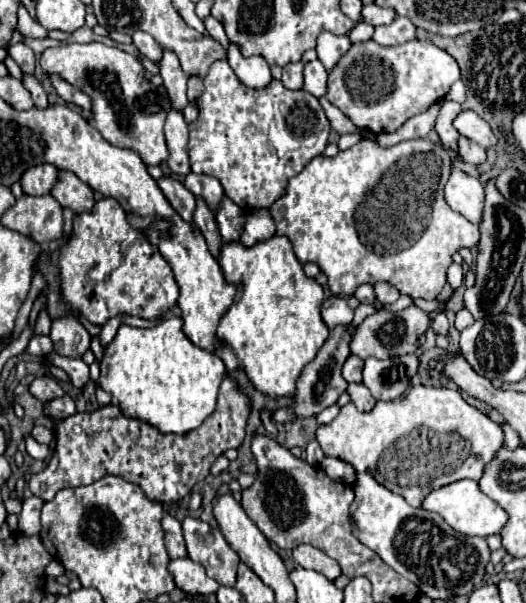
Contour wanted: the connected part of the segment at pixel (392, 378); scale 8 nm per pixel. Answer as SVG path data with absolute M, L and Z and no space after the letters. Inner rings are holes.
M418 353L404 355L404 357L390 357L390 359L366 359L362 369L362 383L370 389L376 401L392 401L400 397L414 373L418 371Z

